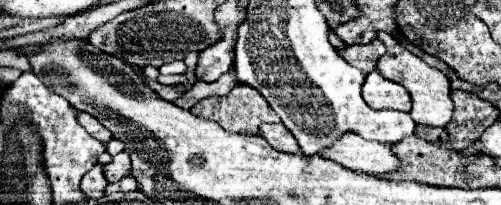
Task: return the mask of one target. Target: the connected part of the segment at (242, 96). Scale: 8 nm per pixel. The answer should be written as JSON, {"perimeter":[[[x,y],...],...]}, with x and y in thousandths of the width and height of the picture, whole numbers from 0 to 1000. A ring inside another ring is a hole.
{"perimeter":[[[471,410],[451,468],[399,488],[391,517],[379,527],[379,546],[407,585],[435,595],[451,644],[475,654],[515,654],[519,605],[559,595],[527,468],[487,410]]]}

